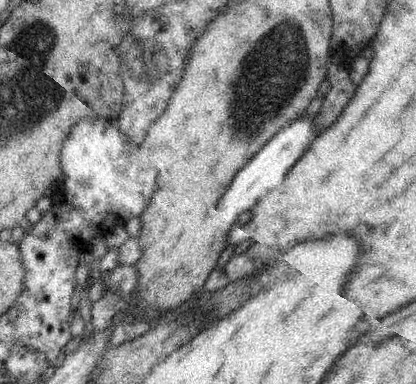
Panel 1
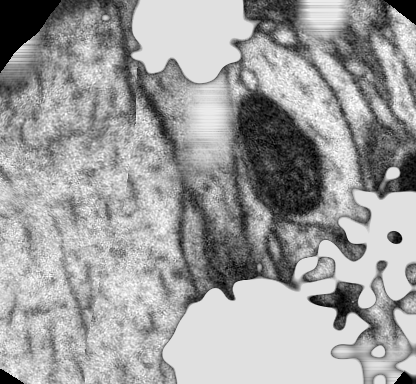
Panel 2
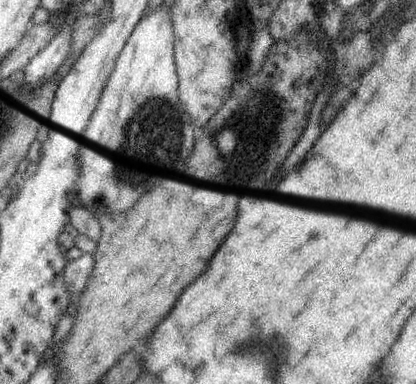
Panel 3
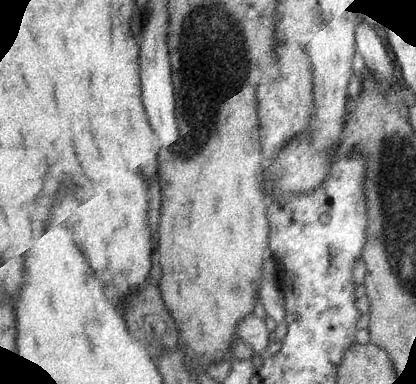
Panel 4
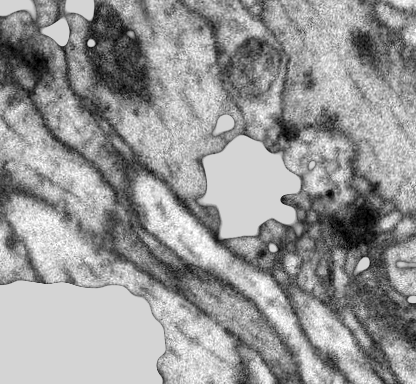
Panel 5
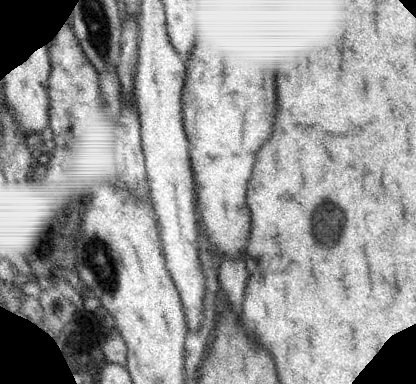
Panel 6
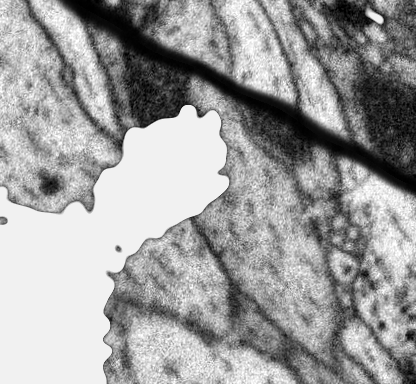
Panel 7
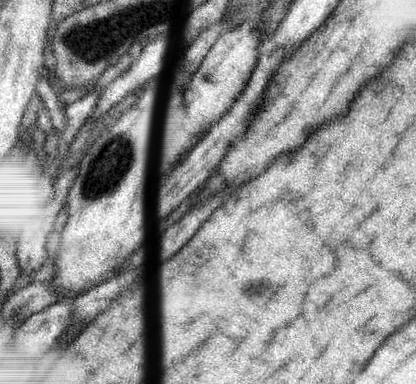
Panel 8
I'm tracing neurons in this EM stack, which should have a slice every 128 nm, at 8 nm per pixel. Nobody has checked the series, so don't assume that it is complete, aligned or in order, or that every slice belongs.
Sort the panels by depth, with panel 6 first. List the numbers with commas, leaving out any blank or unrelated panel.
6, 8, 2, 3, 7, 4, 1, 5

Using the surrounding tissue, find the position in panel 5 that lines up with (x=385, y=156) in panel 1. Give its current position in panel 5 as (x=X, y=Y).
(x=22, y=168)

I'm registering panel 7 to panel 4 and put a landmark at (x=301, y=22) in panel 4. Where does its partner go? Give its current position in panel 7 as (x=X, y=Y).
(x=187, y=30)

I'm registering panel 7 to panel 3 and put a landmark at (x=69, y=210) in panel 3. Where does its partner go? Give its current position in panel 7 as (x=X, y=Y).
(x=363, y=206)

